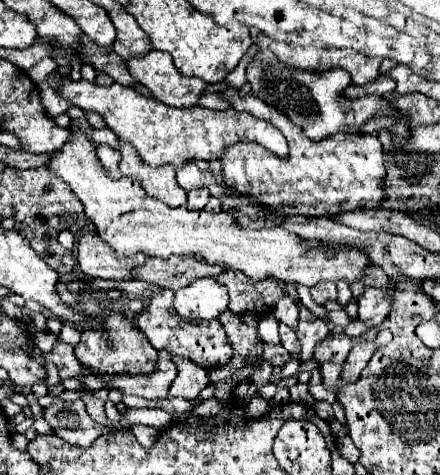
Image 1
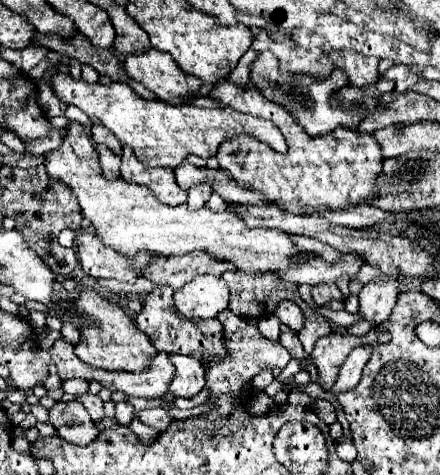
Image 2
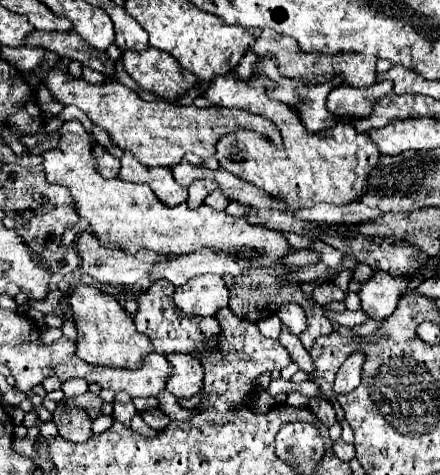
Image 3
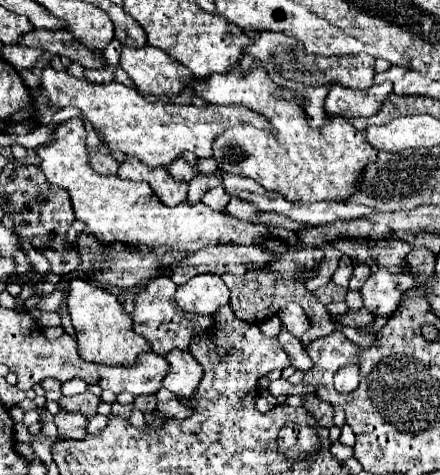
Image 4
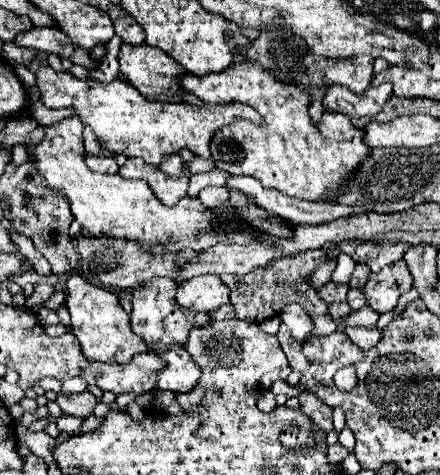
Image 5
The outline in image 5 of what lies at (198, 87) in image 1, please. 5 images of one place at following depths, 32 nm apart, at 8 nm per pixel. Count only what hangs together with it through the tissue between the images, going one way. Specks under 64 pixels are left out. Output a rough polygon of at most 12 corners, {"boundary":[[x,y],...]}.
{"boundary":[[122,44],[120,72],[142,96],[180,90],[160,48]]}

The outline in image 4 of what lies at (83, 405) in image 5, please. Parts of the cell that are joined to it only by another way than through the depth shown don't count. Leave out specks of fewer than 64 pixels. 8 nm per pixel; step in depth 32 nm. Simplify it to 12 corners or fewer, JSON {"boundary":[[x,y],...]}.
{"boundary":[[92,392],[62,396],[58,404],[66,412],[90,418],[100,398]]}

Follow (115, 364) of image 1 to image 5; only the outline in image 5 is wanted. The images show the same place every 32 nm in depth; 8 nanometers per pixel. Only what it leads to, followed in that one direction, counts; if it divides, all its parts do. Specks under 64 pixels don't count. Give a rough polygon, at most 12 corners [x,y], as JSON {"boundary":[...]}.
{"boundary":[[70,274],[66,306],[86,358],[148,352],[114,292]]}

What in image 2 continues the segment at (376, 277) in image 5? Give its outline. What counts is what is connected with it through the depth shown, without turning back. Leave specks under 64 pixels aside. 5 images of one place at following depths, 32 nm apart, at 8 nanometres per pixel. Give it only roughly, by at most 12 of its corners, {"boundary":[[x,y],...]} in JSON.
{"boundary":[[390,276],[364,284],[360,314],[384,322],[402,282]]}

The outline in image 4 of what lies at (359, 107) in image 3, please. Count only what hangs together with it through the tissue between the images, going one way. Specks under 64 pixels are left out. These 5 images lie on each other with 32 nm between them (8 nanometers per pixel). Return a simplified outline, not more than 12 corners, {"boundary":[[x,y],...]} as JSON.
{"boundary":[[392,82],[358,92],[332,84],[326,112],[374,116]]}

